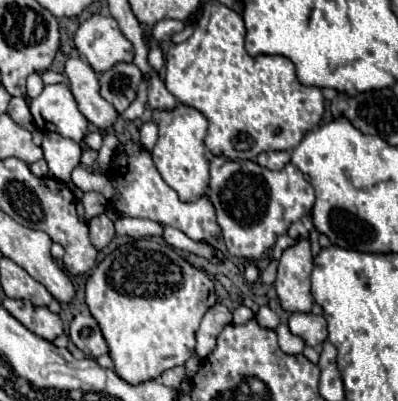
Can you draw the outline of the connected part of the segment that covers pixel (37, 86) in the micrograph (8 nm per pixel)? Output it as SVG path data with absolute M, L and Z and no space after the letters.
M30 74L30 78L26 80L26 88L28 88L28 96L30 98L36 98L42 92L44 84L42 84L42 80L40 80L38 74Z

